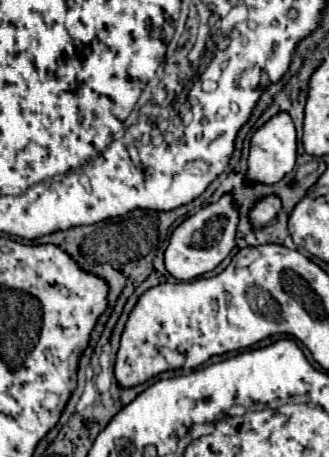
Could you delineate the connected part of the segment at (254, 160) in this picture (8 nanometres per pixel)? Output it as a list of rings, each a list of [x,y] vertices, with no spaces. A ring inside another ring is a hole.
[[[286,111],[270,117],[262,127],[258,127],[250,139],[250,161],[246,165],[246,183],[278,183],[296,164],[296,130],[292,117]]]

